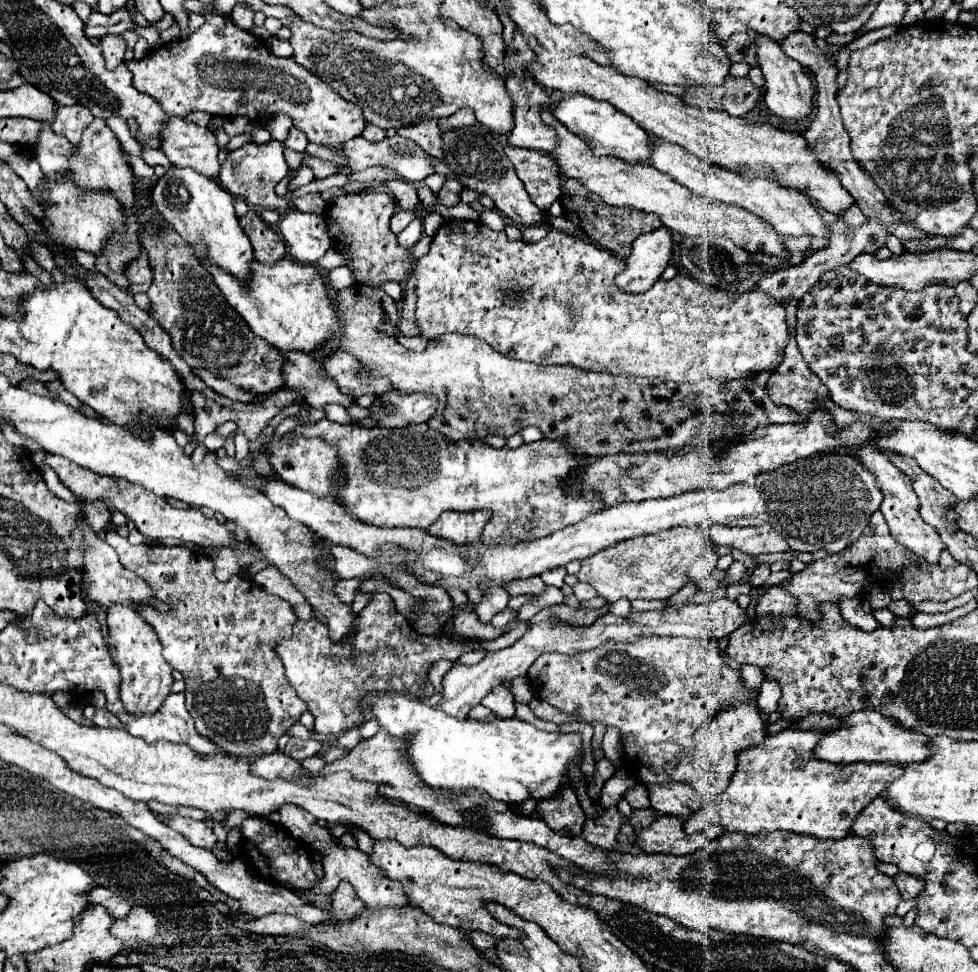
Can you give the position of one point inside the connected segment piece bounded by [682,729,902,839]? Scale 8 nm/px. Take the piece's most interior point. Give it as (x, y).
(778, 785)

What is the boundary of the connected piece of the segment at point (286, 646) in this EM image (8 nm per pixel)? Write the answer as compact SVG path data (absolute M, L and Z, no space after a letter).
M380 591L368 601L358 617L356 629L342 641L332 641L324 623L318 619L296 621L292 637L284 639L276 645L276 653L284 663L286 679L298 693L302 701L306 701L308 711L316 719L316 733L322 735L340 735L350 727L364 723L360 713L360 697L378 691L404 691L416 697L434 695L434 687L428 679L428 671L438 659L456 661L462 653L472 649L496 651L512 645L522 633L529 628L529 621L518 623L510 633L496 637L486 643L456 643L452 637L422 637L412 625L396 611L394 599Z

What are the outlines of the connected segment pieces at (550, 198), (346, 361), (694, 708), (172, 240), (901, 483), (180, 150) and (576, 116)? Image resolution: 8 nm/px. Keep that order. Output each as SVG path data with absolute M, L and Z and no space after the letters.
M506 147L506 155L524 183L532 203L542 211L548 211L550 205L562 195L560 173L554 159L540 151L520 147Z
M336 351L324 359L318 359L320 369L340 387L340 391L344 391L344 395L358 399L360 395L384 395L388 393L388 385L384 379L372 379L370 383L362 381L360 377L356 377L356 367L360 367L356 363L356 359L344 351Z
M640 637L632 643L602 643L592 651L580 651L576 655L544 653L540 655L528 677L540 699L552 707L568 713L588 725L604 723L620 731L620 743L624 747L625 761L638 767L636 777L644 785L682 781L688 783L690 763L690 741L694 733L708 723L724 705L732 701L756 701L758 693L750 693L742 687L736 669L728 667L720 659L718 641L690 639L690 637Z
M160 223L158 237L140 237L148 259L152 259L154 281L148 289L150 317L172 337L178 355L194 369L208 369L214 377L228 379L252 395L282 387L282 359L276 347L254 337L244 319L226 303L210 275L192 255L186 241L168 225Z
M870 443L858 447L858 449L852 451L850 455L852 455L854 459L858 459L860 463L864 463L864 465L868 467L868 471L872 471L872 473L876 475L876 485L880 485L880 491L882 491L882 497L884 497L884 499L882 499L882 505L880 505L880 511L882 511L882 515L884 515L884 519L886 519L886 523L888 523L888 527L890 527L892 537L894 537L900 545L904 545L904 547L908 547L910 551L914 551L916 555L924 557L926 561L936 563L940 551L944 549L944 543L940 541L936 529L920 519L920 513L918 513L920 501L918 501L918 497L916 497L916 493L914 493L914 489L912 489L910 477L906 477L894 463L888 461L888 457L886 457L884 453L876 451Z
M170 117L162 137L164 141L160 149L166 153L170 163L180 167L194 167L212 179L218 177L222 167L218 161L220 147L216 143L216 135L208 127L188 123L180 117Z
M568 95L554 109L552 115L560 119L560 123L588 145L594 145L596 155L614 155L628 163L648 163L648 133L640 129L628 115L614 109L608 101L596 101L588 95Z

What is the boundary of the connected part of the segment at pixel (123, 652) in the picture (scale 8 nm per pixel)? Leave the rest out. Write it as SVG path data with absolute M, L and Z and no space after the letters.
M112 603L106 607L106 623L108 623L108 637L110 645L114 647L116 663L120 667L120 699L128 713L134 715L150 715L156 713L164 699L170 695L172 689L172 667L162 657L162 645L156 637L156 631L142 619L138 611L132 607L124 607L122 603Z

